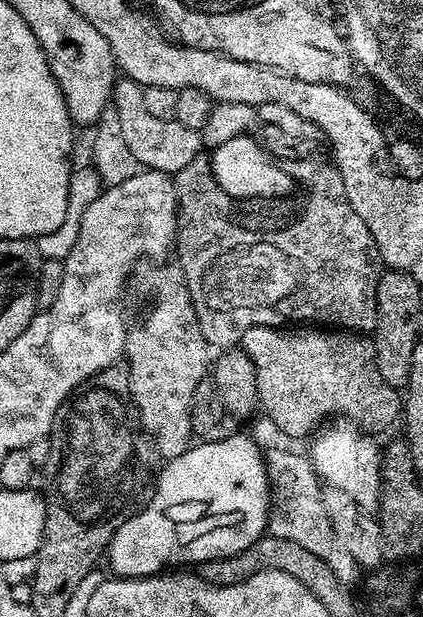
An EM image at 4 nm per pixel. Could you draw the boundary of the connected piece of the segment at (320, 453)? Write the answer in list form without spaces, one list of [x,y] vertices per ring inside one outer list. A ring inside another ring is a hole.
[[[332,423],[324,428],[311,438],[313,441],[310,460],[316,469],[316,476],[325,486],[350,495],[350,499],[354,499],[354,503],[358,503],[360,509],[375,510],[380,499],[380,459],[382,456],[378,445],[376,449],[375,443],[372,442],[375,440],[367,432],[357,429],[351,423]]]

